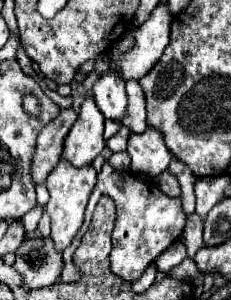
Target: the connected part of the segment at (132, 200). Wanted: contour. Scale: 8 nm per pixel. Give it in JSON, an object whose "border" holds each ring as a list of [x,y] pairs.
{"border":[[[104,163],[102,171],[98,173],[98,183],[96,183],[96,187],[90,195],[90,203],[86,207],[84,225],[82,225],[78,237],[70,243],[70,247],[64,253],[64,269],[62,269],[62,275],[60,275],[62,283],[72,283],[72,281],[78,279],[78,273],[72,265],[72,255],[74,255],[82,235],[86,233],[86,229],[90,225],[90,219],[92,219],[92,213],[94,213],[94,207],[96,207],[96,203],[102,195],[110,195],[116,203],[116,225],[114,225],[114,231],[112,231],[110,265],[112,265],[112,271],[118,277],[122,277],[124,281],[138,279],[144,273],[144,269],[150,263],[154,263],[154,259],[164,249],[168,249],[176,239],[182,237],[184,225],[186,225],[186,213],[182,209],[180,197],[168,197],[166,193],[160,191],[156,181],[152,181],[152,179],[138,177],[134,173],[128,173],[128,171],[114,171],[108,163]]]}

